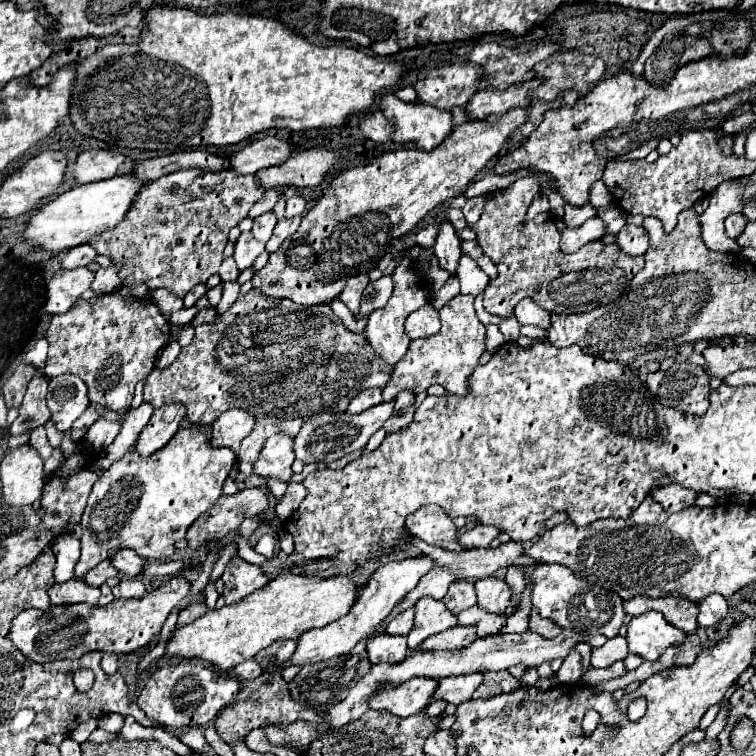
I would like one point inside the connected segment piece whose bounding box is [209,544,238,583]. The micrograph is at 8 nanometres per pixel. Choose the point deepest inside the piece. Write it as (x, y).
(225, 555)

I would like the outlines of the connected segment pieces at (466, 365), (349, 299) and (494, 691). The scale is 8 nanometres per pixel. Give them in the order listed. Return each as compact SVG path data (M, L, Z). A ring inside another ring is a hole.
M457 295L451 299L441 313L441 331L427 339L415 339L407 351L407 355L395 365L391 375L391 383L383 389L383 399L391 401L399 391L411 389L415 395L425 391L429 385L443 385L449 393L465 397L469 393L469 377L479 365L479 357L485 351L485 325L479 321L473 295Z
M357 275L357 277L351 277L345 285L345 289L341 291L339 299L351 309L351 313L359 313L359 305L361 305L361 297L363 297L363 291L369 283L369 277L367 275Z
M483 671L483 683L477 687L475 697L491 697L491 695L501 695L501 693L511 693L517 689L517 679L509 671L497 671L489 673Z

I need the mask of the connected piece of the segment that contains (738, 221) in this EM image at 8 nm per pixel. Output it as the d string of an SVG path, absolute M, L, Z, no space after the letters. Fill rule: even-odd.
M741 213L729 215L729 217L725 219L725 231L727 231L727 235L729 235L731 239L737 239L737 237L743 233L747 221L749 221L749 219L747 219L745 215L741 215Z

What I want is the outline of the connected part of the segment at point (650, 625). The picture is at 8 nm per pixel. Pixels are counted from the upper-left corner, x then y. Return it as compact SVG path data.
M647 611L639 617L633 617L627 625L629 653L647 661L659 659L667 647L681 645L685 639L687 635L683 635L683 631L677 627L671 627L657 611Z

